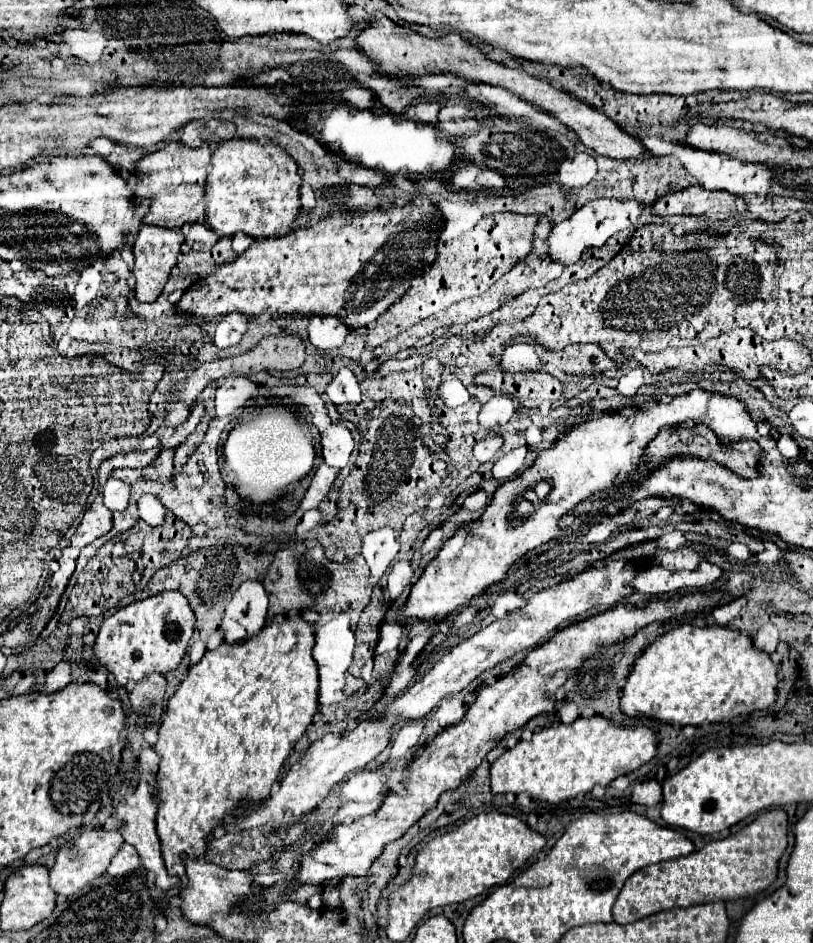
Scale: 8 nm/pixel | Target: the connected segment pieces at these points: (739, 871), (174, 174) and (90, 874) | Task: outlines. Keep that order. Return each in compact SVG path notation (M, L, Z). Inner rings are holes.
M779 808L767 810L729 838L713 840L689 856L665 860L661 864L653 864L635 872L625 882L613 904L613 920L617 924L629 924L675 906L687 908L693 904L753 896L773 884L773 880L777 878L779 858L783 856L785 848L787 814Z
M169 142L163 150L147 154L137 162L135 176L139 180L135 196L139 202L151 200L149 212L143 224L155 224L163 228L181 228L183 224L195 224L205 218L203 186L207 180L207 164L211 160L211 148L187 148L181 142Z
M103 828L83 830L83 834L63 842L63 846L55 852L55 864L49 870L51 872L51 888L55 890L55 894L71 896L71 894L79 892L81 888L85 888L91 880L101 876L107 870L111 858L123 846L123 842L125 840L119 832L107 832Z

